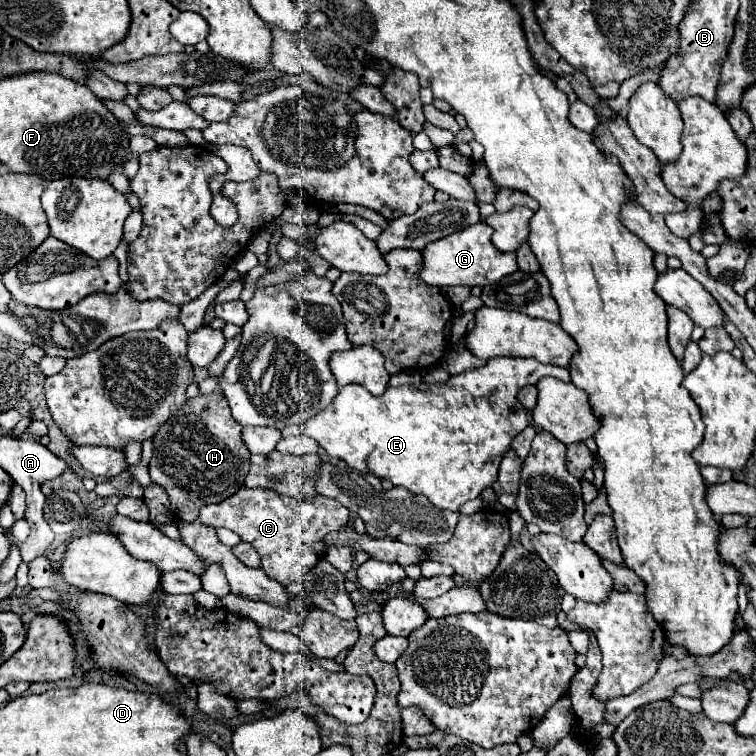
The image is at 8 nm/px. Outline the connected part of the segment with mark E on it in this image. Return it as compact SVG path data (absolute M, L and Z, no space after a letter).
M500 357L500 359L490 359L490 361L488 361L484 367L480 367L480 369L470 369L470 371L464 371L464 373L460 373L460 375L454 375L454 377L450 377L444 385L424 385L424 387L420 387L420 389L416 389L416 387L406 387L406 385L404 385L404 387L396 387L396 389L394 389L394 387L388 387L386 393L384 393L382 397L374 397L372 393L368 393L368 391L366 391L364 387L360 387L360 385L348 385L348 387L342 387L342 389L338 391L336 399L334 399L322 413L318 413L316 417L308 419L308 423L304 423L302 429L304 429L304 433L310 435L322 449L326 449L326 453L328 453L330 457L340 457L340 459L344 459L352 469L356 469L356 471L360 471L360 473L374 473L374 475L380 477L380 479L388 479L390 483L402 485L402 487L410 489L410 491L416 493L416 495L428 497L428 501L434 503L434 505L440 507L440 509L456 511L456 509L458 509L460 505L464 505L466 501L480 497L482 491L488 489L488 487L498 479L500 461L502 461L504 453L510 449L512 439L514 439L520 431L524 431L524 429L530 425L526 409L520 407L522 403L518 401L518 393L520 393L520 389L522 389L524 385L536 385L542 377L556 377L556 379L562 379L562 381L570 381L570 371L564 369L564 367L556 367L556 365L544 365L544 363L536 361L536 359Z

